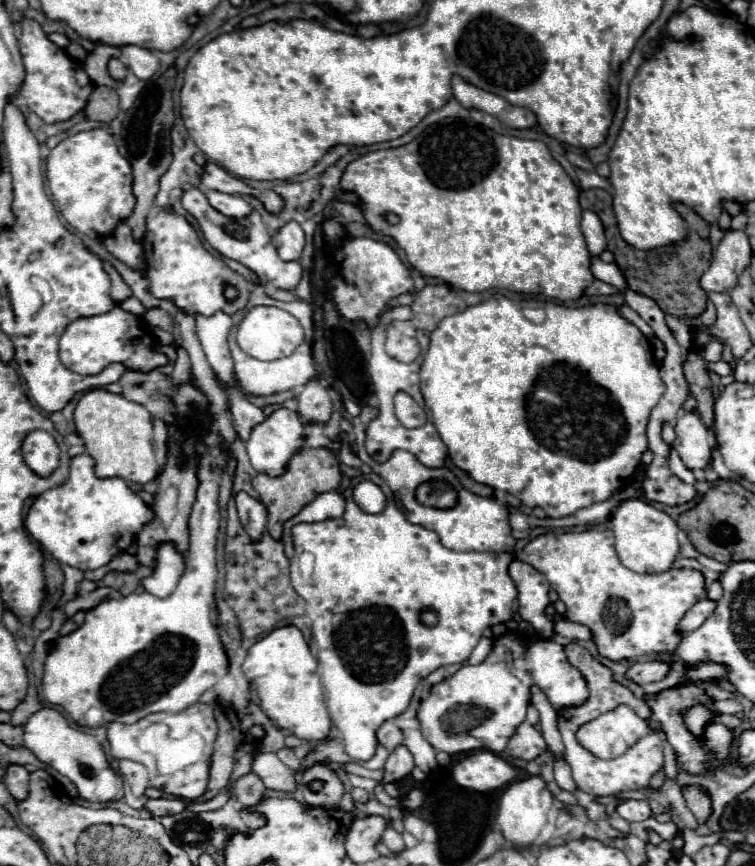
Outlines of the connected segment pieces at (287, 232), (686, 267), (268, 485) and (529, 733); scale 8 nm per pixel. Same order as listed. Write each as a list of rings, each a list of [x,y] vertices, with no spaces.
[[[291,220],[285,226],[281,226],[279,230],[275,230],[273,244],[275,244],[281,260],[287,260],[287,262],[299,260],[303,246],[305,246],[305,234],[303,234],[301,226]]]
[[[583,190],[579,200],[585,210],[593,210],[599,214],[607,234],[607,248],[613,252],[615,262],[625,274],[627,286],[631,290],[653,298],[665,314],[671,314],[677,318],[695,318],[705,310],[707,292],[703,292],[703,288],[699,286],[699,278],[711,264],[711,244],[709,244],[709,224],[699,214],[695,214],[685,204],[675,204],[675,210],[679,212],[679,216],[683,216],[683,220],[689,224],[687,238],[681,242],[645,252],[645,250],[627,246],[625,240],[619,236],[617,220],[611,210],[611,194],[607,190]]]
[[[301,448],[297,454],[291,456],[287,462],[287,470],[281,476],[267,476],[267,474],[257,474],[253,478],[253,488],[259,494],[259,500],[267,508],[269,522],[267,522],[267,532],[271,534],[273,540],[281,540],[283,534],[283,524],[295,516],[305,504],[309,504],[317,494],[337,490],[341,482],[341,472],[339,472],[339,460],[335,454],[327,448],[317,448],[317,450],[305,450]]]
[[[523,722],[519,726],[519,730],[515,732],[515,736],[509,740],[505,752],[513,758],[521,758],[521,760],[529,762],[539,756],[539,754],[535,754],[535,744],[539,744],[539,730],[531,724]]]

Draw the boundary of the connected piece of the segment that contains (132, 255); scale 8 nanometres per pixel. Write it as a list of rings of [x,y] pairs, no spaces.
[[[119,224],[115,234],[105,238],[103,244],[117,260],[121,260],[131,270],[145,270],[143,246],[141,246],[141,242],[133,240],[131,228],[127,228],[127,224]]]

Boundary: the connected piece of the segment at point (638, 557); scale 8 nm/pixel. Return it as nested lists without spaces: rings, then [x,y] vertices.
[[[625,500],[617,506],[611,528],[615,534],[615,550],[619,560],[633,572],[639,574],[661,574],[669,570],[679,554],[677,524],[665,512],[653,508],[645,500]]]

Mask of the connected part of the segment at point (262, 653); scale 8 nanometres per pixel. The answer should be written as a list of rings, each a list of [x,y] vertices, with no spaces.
[[[283,626],[257,640],[243,662],[245,676],[255,676],[261,710],[277,722],[279,728],[291,730],[297,738],[317,742],[325,740],[331,730],[331,720],[323,702],[321,678],[317,660],[297,626]]]

